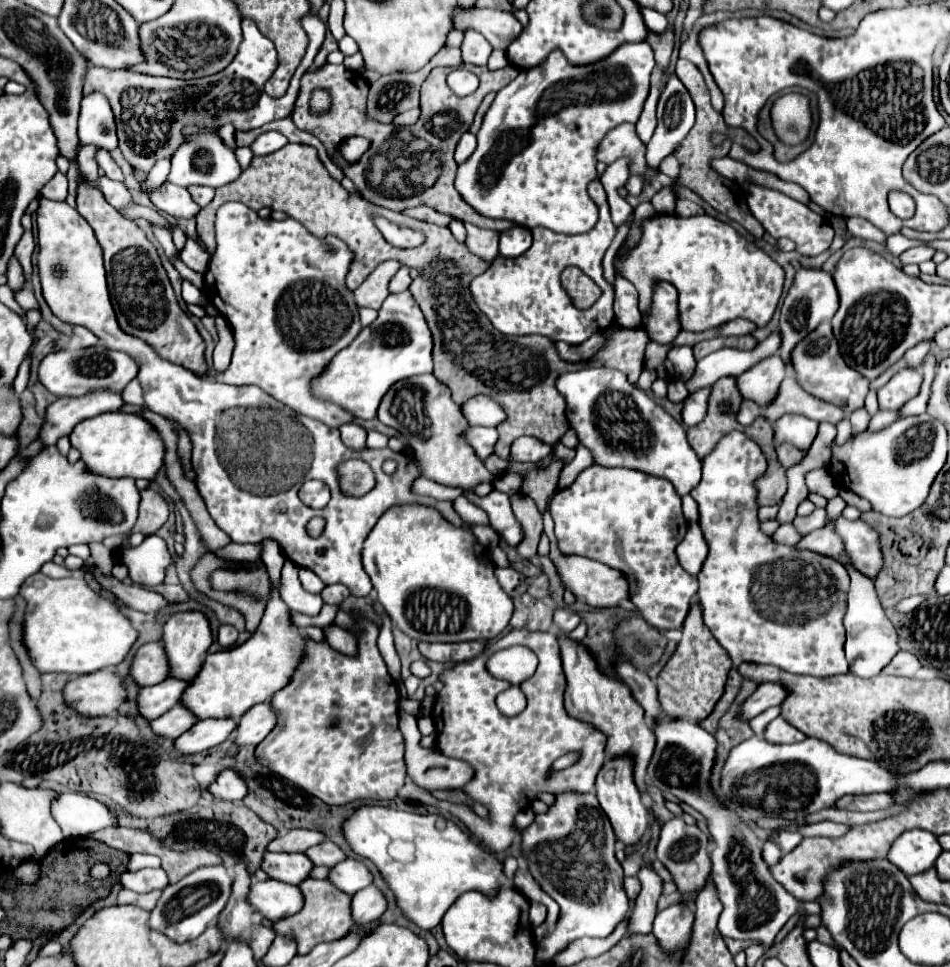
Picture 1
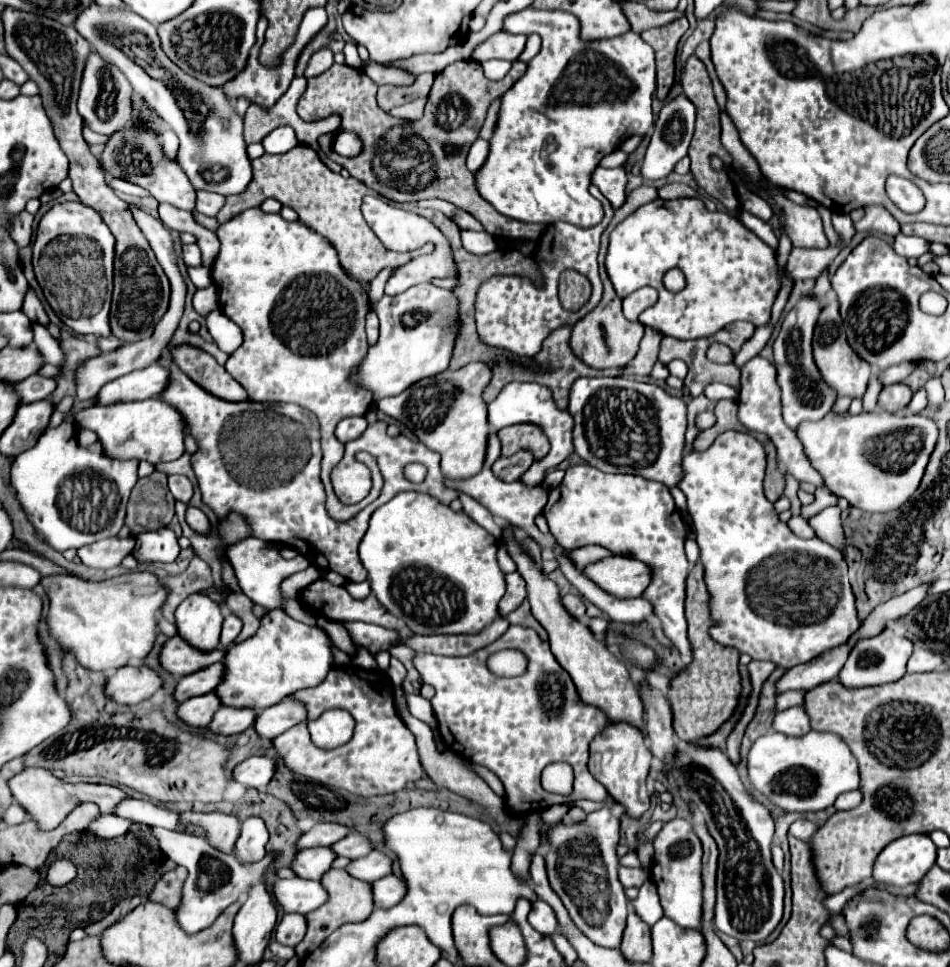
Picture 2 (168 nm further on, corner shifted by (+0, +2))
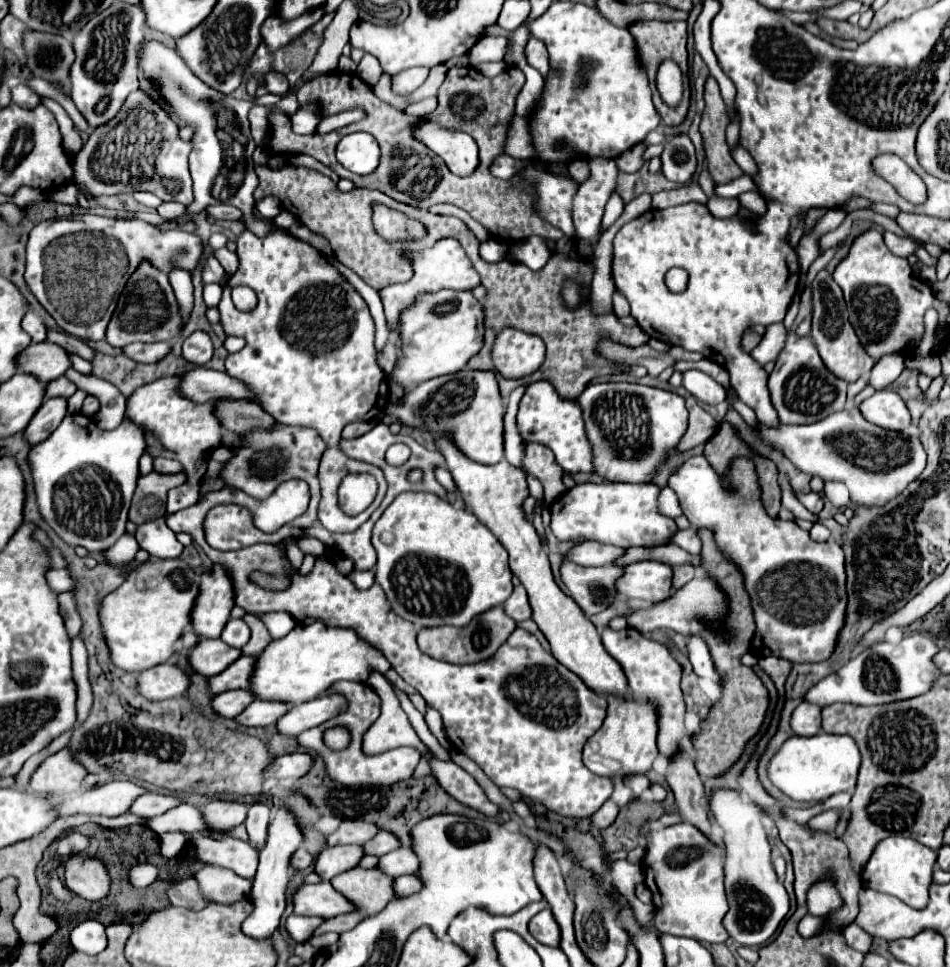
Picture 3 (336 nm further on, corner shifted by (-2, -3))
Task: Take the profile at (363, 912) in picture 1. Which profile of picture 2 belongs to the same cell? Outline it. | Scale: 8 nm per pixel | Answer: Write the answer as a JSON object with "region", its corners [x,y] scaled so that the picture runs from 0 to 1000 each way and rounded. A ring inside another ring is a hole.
{"region":[[[407,905],[395,913],[391,913],[393,919],[393,934],[395,940],[412,940],[426,928],[426,913],[418,909],[416,905]]]}

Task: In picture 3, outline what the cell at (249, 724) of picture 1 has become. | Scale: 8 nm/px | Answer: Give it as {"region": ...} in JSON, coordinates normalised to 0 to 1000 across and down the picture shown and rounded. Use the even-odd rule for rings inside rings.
{"region":[[[340,718],[332,724],[325,724],[321,728],[313,728],[306,730],[304,738],[300,738],[300,743],[296,743],[292,747],[292,753],[296,759],[302,761],[313,761],[323,753],[336,751],[353,740],[357,740],[359,736],[363,736],[365,732],[365,722],[359,718]]]}

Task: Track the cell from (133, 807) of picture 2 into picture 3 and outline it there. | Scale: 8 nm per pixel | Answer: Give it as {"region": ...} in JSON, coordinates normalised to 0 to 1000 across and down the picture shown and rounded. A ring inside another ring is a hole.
{"region":[[[224,860],[195,862],[199,871],[205,873],[209,889],[245,900],[249,906],[266,910],[271,902],[271,879],[247,867],[237,867]]]}

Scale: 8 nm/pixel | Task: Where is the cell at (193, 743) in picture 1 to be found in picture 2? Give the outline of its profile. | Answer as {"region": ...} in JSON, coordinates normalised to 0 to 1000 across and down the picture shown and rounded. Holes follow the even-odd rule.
{"region":[[[231,731],[228,737],[224,739],[222,748],[218,750],[224,760],[249,760],[264,752],[268,746],[268,735],[264,733],[235,733]]]}

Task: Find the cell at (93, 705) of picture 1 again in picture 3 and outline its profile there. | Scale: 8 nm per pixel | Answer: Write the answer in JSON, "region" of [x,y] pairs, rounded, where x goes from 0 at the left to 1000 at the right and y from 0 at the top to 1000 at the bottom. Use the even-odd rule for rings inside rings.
{"region":[[[174,685],[157,693],[151,693],[146,697],[146,709],[153,722],[176,724],[176,722],[193,720],[201,709],[201,701],[193,691]]]}

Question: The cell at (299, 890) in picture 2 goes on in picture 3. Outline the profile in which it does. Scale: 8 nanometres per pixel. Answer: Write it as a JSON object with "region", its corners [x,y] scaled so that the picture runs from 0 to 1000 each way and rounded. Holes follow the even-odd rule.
{"region":[[[348,912],[319,914],[308,927],[308,933],[311,933],[311,943],[317,947],[351,949],[374,941],[374,937],[348,916]]]}

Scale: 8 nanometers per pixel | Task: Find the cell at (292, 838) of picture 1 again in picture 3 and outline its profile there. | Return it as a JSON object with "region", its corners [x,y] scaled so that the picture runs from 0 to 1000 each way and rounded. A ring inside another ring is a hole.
{"region":[[[365,848],[361,850],[344,869],[346,875],[357,875],[357,873],[384,873],[399,860],[397,852],[393,850],[382,850],[382,848]]]}

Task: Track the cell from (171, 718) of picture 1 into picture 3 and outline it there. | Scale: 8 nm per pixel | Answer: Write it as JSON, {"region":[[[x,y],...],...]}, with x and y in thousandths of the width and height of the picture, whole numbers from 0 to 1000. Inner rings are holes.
{"region":[[[241,714],[237,718],[228,718],[228,722],[224,722],[224,732],[228,738],[233,738],[235,743],[247,743],[252,740],[264,726],[268,724],[266,716],[260,714]]]}

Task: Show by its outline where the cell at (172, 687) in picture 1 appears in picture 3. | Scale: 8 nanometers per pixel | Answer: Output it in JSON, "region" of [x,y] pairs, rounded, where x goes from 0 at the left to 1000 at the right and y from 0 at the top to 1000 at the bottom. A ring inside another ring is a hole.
{"region":[[[254,678],[237,695],[220,701],[222,716],[231,718],[231,716],[239,716],[239,714],[260,711],[264,707],[268,685],[271,685],[271,678]]]}

